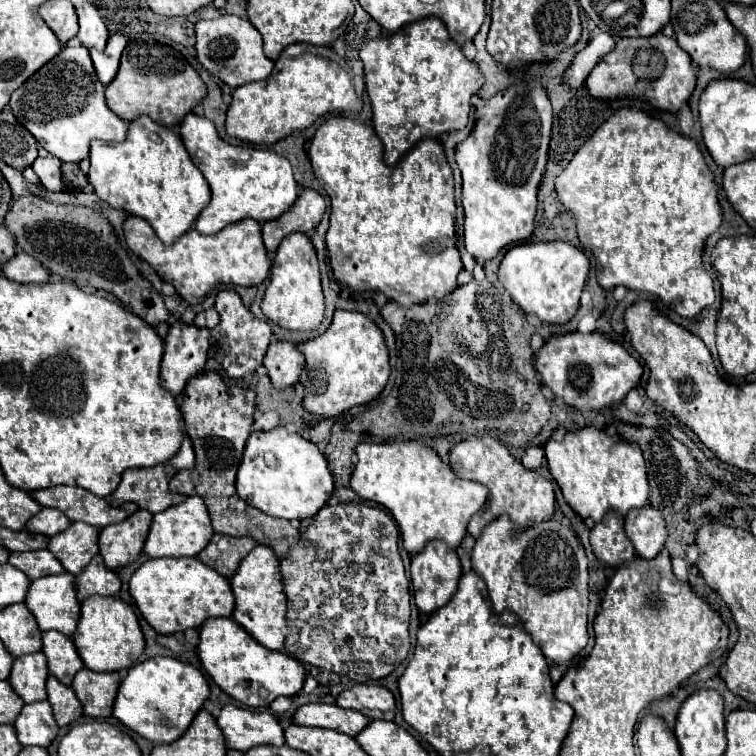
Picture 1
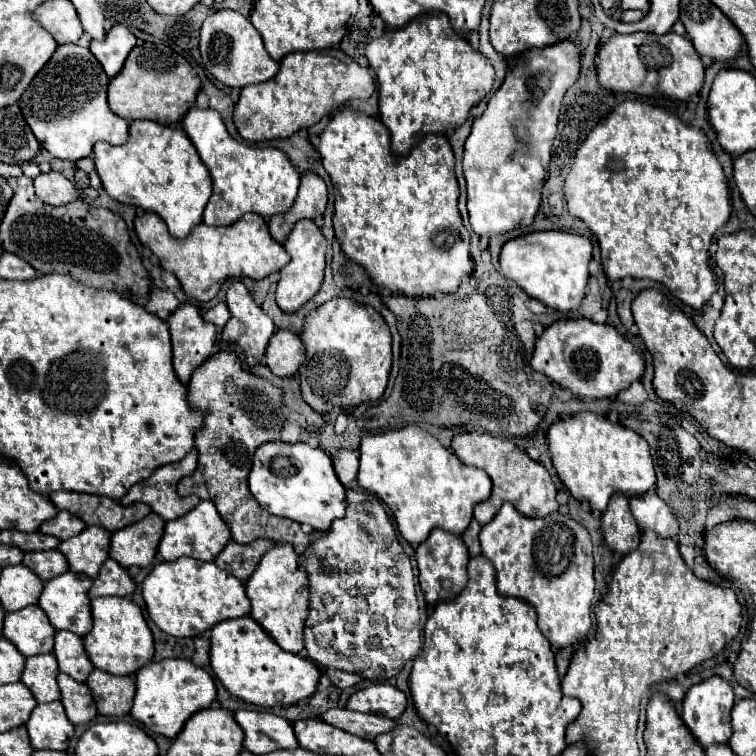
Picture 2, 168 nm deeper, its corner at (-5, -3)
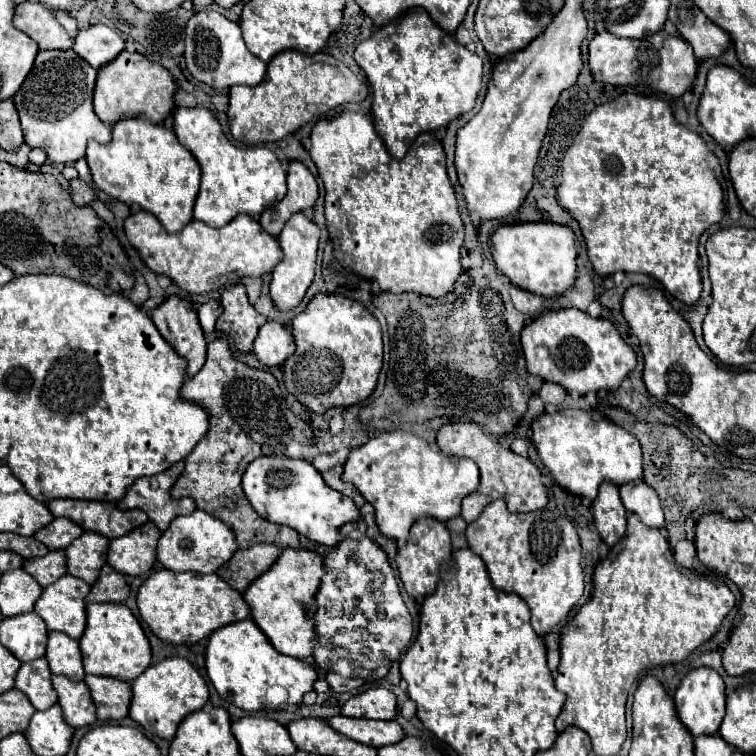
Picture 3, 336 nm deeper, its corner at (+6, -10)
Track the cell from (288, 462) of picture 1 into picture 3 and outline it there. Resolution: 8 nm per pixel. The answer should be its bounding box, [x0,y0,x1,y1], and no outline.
[242,456,360,546]

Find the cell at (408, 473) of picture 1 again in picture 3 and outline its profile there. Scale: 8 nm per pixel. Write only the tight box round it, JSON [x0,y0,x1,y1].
[342,430,480,546]

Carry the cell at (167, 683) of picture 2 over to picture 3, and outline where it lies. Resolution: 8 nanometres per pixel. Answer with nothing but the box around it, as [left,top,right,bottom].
[130,658,208,740]

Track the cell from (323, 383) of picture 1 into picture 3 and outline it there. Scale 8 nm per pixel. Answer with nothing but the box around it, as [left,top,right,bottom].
[284,294,382,414]

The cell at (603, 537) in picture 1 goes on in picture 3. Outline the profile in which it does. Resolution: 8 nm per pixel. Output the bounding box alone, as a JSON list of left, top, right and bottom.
[592,484,626,546]

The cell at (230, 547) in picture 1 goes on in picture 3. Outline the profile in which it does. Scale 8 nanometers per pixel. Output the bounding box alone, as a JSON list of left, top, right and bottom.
[216,544,280,592]

